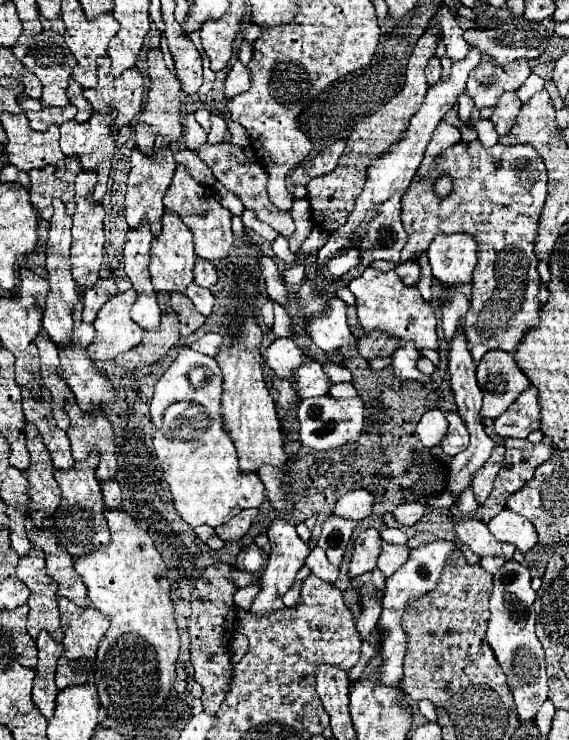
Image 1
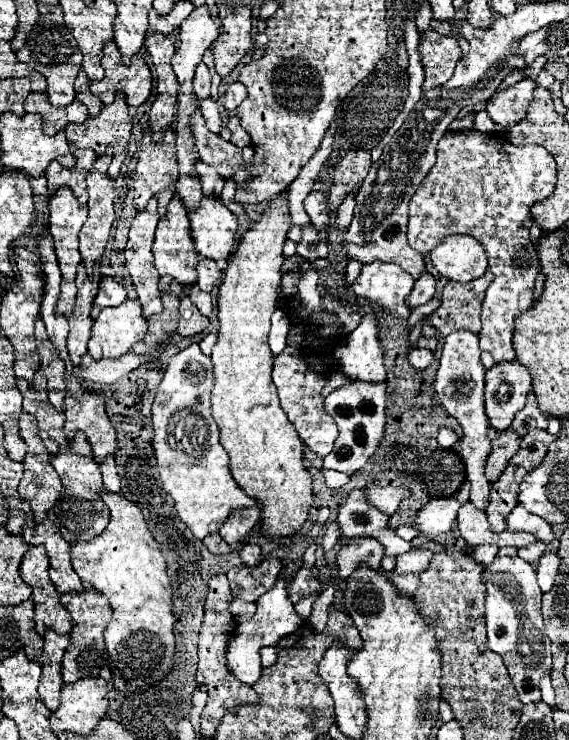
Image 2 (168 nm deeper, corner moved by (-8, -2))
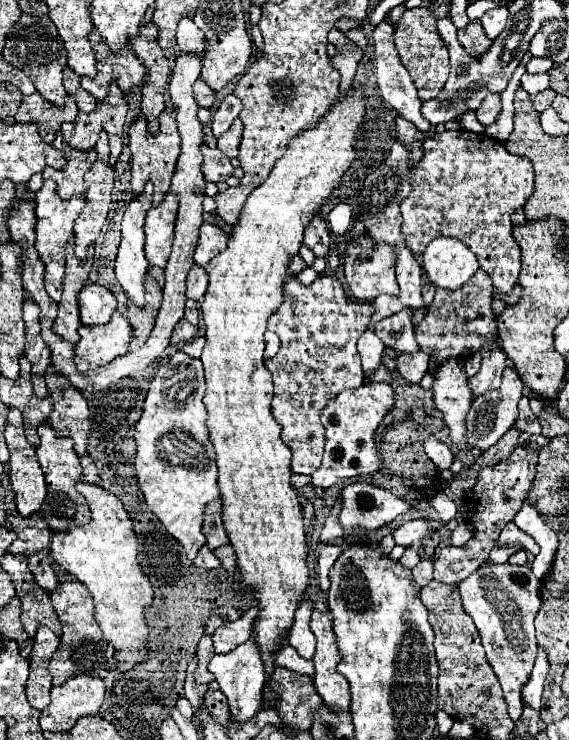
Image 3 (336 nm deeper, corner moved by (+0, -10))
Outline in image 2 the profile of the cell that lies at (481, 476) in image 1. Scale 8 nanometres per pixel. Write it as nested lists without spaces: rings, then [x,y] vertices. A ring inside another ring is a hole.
[[[510,428],[492,440],[492,452],[490,452],[490,458],[488,458],[486,470],[484,470],[484,476],[488,482],[494,482],[504,472],[508,460],[520,448],[520,442],[522,442],[520,436],[516,436],[516,432],[512,432]]]

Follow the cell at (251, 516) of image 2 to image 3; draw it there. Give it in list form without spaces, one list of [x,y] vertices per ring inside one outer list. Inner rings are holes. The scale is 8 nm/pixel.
[[[214,500],[206,506],[204,510],[204,526],[202,526],[202,532],[206,536],[206,544],[216,550],[224,544],[230,544],[230,538],[224,530],[224,524],[222,524],[222,500]]]

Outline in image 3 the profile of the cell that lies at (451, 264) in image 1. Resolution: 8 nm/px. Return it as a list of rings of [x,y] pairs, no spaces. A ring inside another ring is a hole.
[[[436,238],[422,254],[428,280],[446,290],[458,290],[478,270],[478,260],[470,248],[456,238]]]

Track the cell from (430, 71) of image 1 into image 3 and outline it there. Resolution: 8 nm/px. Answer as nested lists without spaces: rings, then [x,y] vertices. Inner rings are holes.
[[[424,6],[406,10],[396,24],[394,42],[396,42],[396,50],[400,54],[402,64],[408,68],[408,72],[414,80],[414,86],[418,88],[420,100],[436,98],[440,88],[448,80],[450,64],[448,64],[448,50],[446,50],[444,42],[440,40],[440,34],[436,32],[436,18],[432,16],[432,12]]]

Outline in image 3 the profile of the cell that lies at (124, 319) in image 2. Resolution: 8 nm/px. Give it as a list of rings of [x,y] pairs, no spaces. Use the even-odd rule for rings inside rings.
[[[114,312],[108,324],[100,326],[80,326],[80,342],[76,344],[76,366],[80,372],[94,370],[112,362],[118,356],[128,352],[132,340],[132,326],[126,316]]]

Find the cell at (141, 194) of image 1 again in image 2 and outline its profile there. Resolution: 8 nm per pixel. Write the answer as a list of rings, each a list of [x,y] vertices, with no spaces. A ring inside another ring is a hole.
[[[172,128],[164,130],[164,138],[160,142],[152,140],[152,134],[146,132],[142,142],[140,142],[140,156],[138,156],[138,166],[134,174],[134,204],[138,210],[144,210],[148,200],[152,196],[158,198],[158,214],[164,216],[168,202],[174,198],[176,190],[174,184],[178,180],[178,162],[176,162],[176,132]]]

